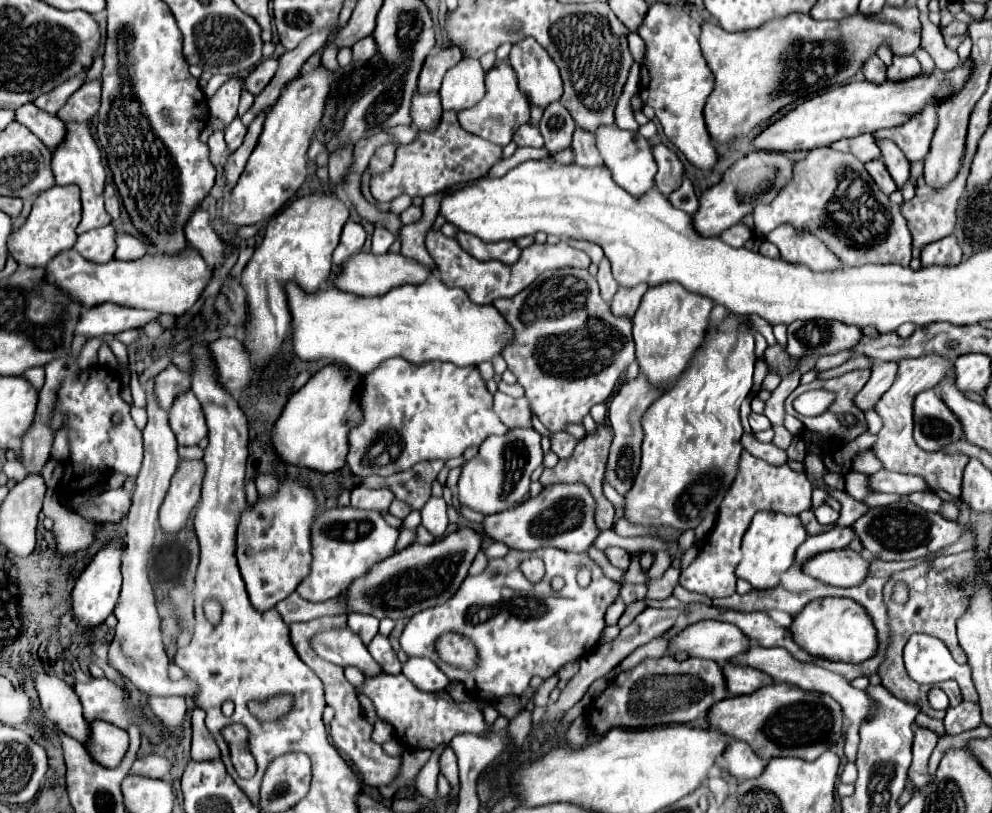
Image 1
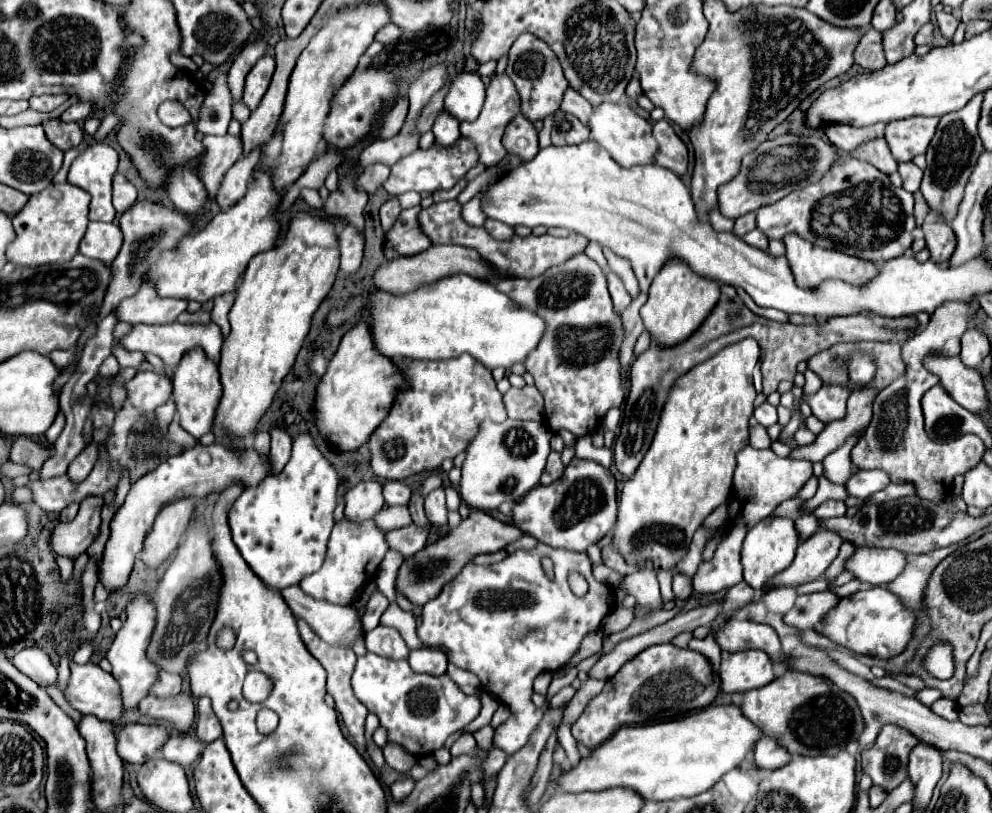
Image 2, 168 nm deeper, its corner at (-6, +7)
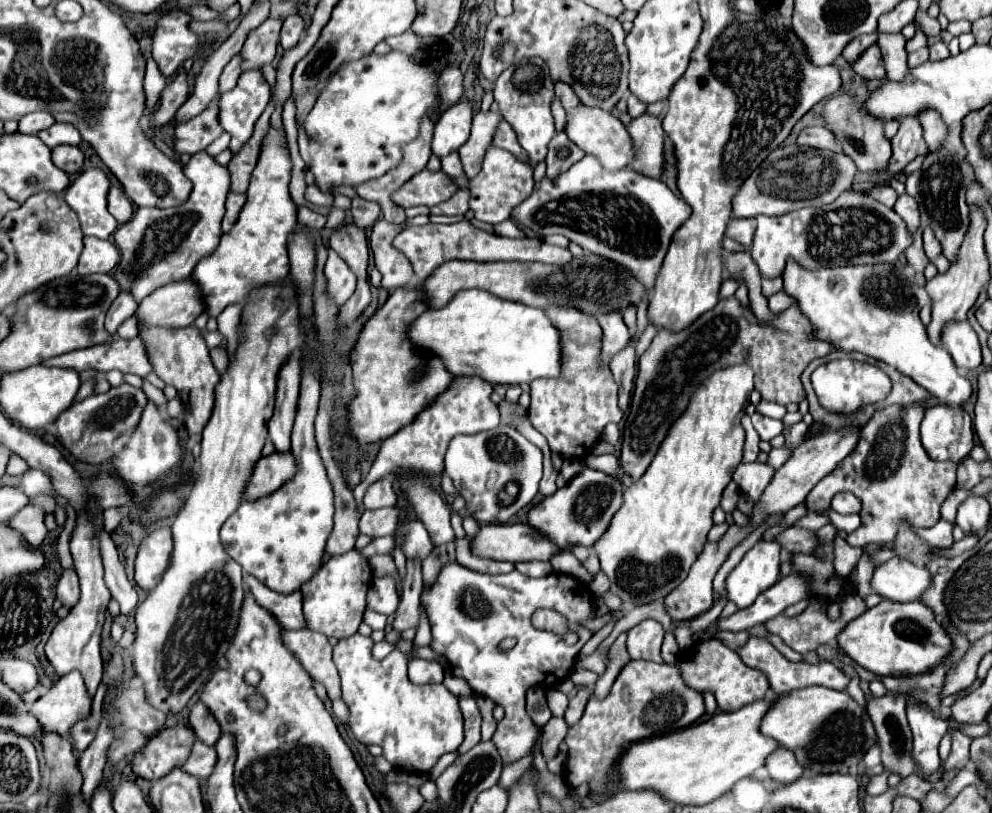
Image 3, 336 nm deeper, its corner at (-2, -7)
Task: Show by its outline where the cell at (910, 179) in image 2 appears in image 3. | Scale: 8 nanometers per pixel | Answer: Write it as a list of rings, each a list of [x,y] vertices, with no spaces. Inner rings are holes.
[[[908,193],[900,195],[896,205],[894,205],[896,213],[906,221],[910,233],[914,233],[918,227],[920,227],[920,213],[918,213],[918,205],[914,201],[914,197],[910,197]]]

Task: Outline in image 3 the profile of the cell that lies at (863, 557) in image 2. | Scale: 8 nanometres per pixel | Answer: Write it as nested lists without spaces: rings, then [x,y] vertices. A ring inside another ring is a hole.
[[[892,557],[890,561],[874,567],[870,587],[882,599],[890,601],[916,601],[922,591],[930,585],[930,575],[926,567],[914,565],[906,559]]]

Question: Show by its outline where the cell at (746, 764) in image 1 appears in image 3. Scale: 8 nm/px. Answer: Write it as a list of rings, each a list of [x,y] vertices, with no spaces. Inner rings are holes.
[[[778,747],[772,755],[768,755],[766,769],[776,783],[792,783],[802,777],[802,767],[796,763],[792,751],[784,747]]]

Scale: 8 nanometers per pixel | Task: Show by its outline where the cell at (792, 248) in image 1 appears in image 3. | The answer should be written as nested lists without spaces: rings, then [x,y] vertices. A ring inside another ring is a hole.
[[[788,259],[782,279],[784,291],[798,301],[800,311],[818,329],[818,339],[830,341],[840,351],[860,351],[900,369],[946,405],[962,407],[970,399],[970,381],[958,373],[946,349],[930,343],[926,327],[918,317],[916,299],[900,267],[858,265],[806,269],[794,259]]]

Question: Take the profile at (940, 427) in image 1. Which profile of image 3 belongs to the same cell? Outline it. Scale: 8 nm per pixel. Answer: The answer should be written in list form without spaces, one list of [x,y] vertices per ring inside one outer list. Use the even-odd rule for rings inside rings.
[[[932,403],[926,407],[920,437],[926,453],[936,461],[960,461],[976,445],[972,419],[962,407]]]

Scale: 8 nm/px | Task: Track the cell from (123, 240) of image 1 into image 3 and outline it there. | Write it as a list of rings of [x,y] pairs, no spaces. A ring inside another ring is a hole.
[[[200,151],[192,155],[188,165],[184,165],[184,173],[194,185],[194,191],[184,205],[176,209],[138,207],[134,217],[114,233],[114,243],[122,253],[114,279],[120,285],[120,291],[128,291],[136,303],[170,281],[188,279],[198,259],[210,255],[218,247],[222,235],[220,221],[230,191],[228,169],[216,163],[206,151]]]

